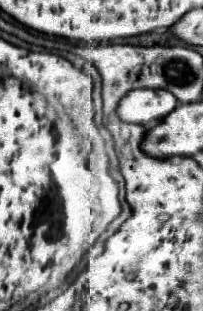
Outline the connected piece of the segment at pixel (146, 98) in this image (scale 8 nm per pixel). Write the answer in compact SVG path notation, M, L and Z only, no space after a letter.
M130 90L118 104L118 116L124 122L150 126L164 120L178 100L168 90Z

